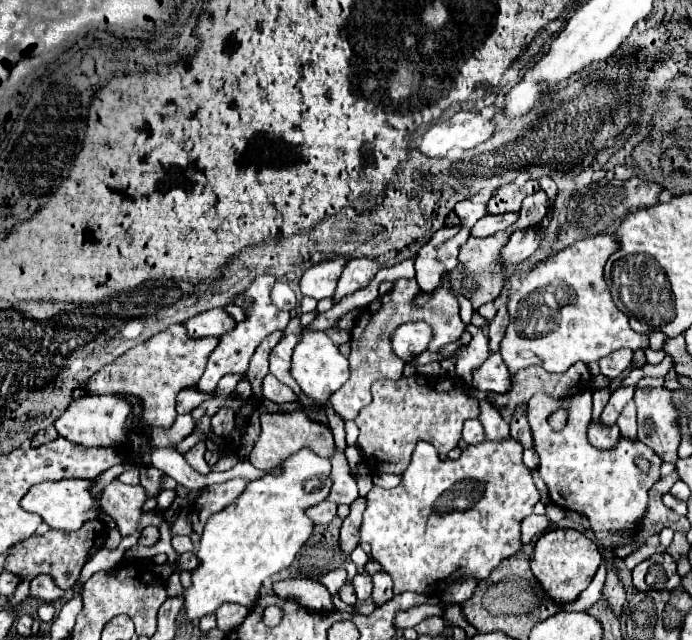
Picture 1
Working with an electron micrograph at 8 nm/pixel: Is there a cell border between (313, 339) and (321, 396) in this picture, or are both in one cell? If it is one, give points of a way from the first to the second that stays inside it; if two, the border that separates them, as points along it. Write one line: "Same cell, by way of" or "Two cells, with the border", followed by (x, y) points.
Same cell, by way of (314, 377)

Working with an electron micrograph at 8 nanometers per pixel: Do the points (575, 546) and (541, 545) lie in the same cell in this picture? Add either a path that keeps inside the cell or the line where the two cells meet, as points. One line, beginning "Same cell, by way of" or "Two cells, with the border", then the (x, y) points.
Same cell, by way of (558, 545)

